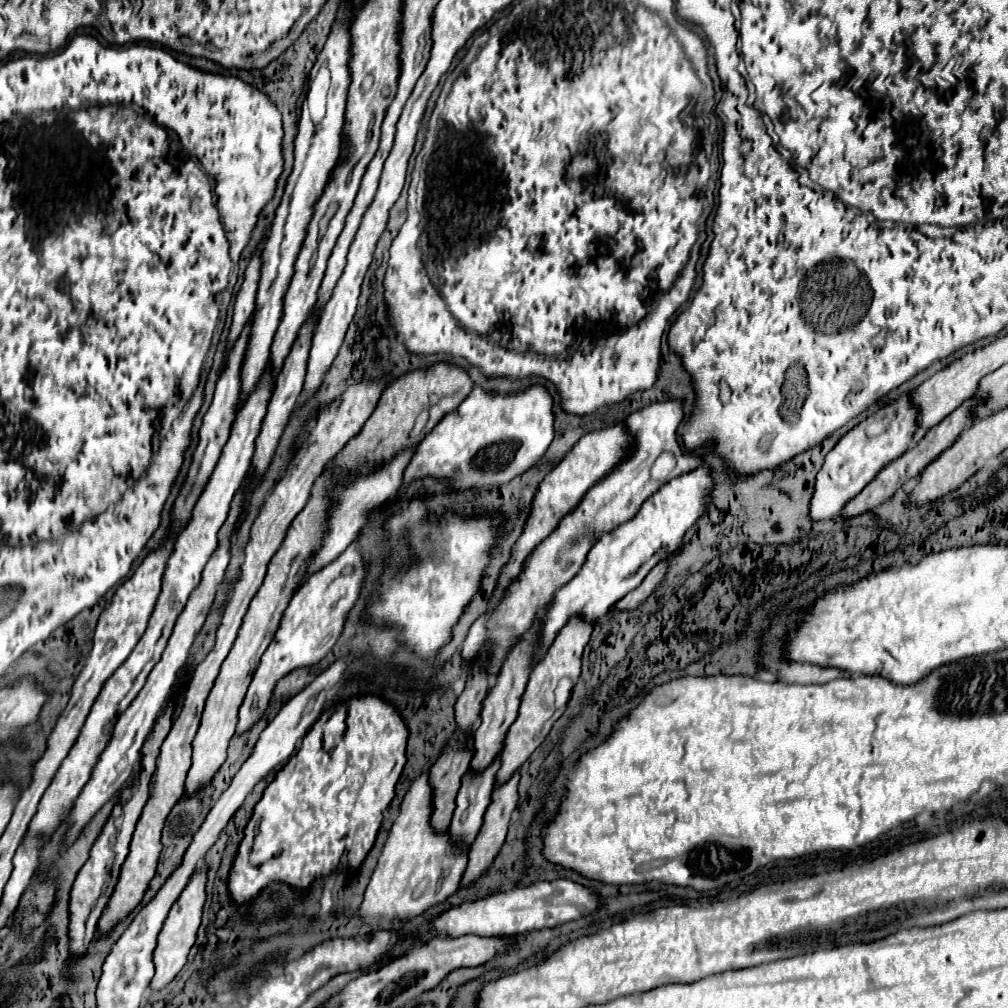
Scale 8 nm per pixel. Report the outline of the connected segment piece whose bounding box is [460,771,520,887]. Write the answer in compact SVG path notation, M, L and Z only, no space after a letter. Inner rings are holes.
M516 771L504 785L500 785L500 789L494 789L492 803L484 815L484 825L470 849L468 869L462 877L460 887L466 887L476 877L480 877L492 865L494 857L498 855L498 851L506 839L510 815L516 809L518 799L520 799L518 781L520 781L520 771Z

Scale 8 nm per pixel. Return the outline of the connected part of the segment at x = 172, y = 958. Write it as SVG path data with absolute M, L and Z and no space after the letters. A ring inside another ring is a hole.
M208 869L198 871L188 881L188 885L182 891L182 895L178 897L178 901L172 905L172 909L170 909L166 921L164 921L164 927L162 927L162 931L158 935L158 945L154 949L156 975L154 975L152 983L150 983L150 989L166 987L178 975L178 971L186 965L188 951L196 941L196 931L200 927L200 921L202 921L202 909L204 909L204 903L206 903L206 881L208 881Z

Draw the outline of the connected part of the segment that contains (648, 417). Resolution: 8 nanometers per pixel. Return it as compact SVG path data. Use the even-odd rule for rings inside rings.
M672 399L672 401L664 401L664 403L652 403L644 409L628 415L626 425L628 425L630 433L636 437L634 453L624 463L620 463L606 479L602 479L598 485L594 485L584 495L580 505L560 521L558 529L530 553L530 557L524 563L524 569L520 573L520 577L506 589L508 593L504 593L500 603L496 603L490 613L478 617L472 623L472 627L468 631L468 637L464 641L464 649L462 649L464 669L468 669L468 663L480 653L480 647L486 641L494 641L494 653L496 655L486 661L486 671L490 673L490 681L494 681L508 649L514 645L514 641L520 635L524 635L526 629L530 629L534 617L544 609L544 605L548 605L552 601L552 595L580 571L592 543L602 533L612 531L616 525L632 519L638 513L640 505L652 493L656 493L656 489L660 489L662 485L666 485L674 477L680 477L682 473L688 473L688 471L696 469L702 463L700 455L696 455L694 451L684 449L684 453L682 453L682 449L680 449L676 431L678 431L678 425L682 423L682 419L684 419L684 409L682 409L680 399ZM664 451L670 451L670 453L676 455L676 467L668 473L668 477L664 481L652 479L650 467L654 465L656 457Z

